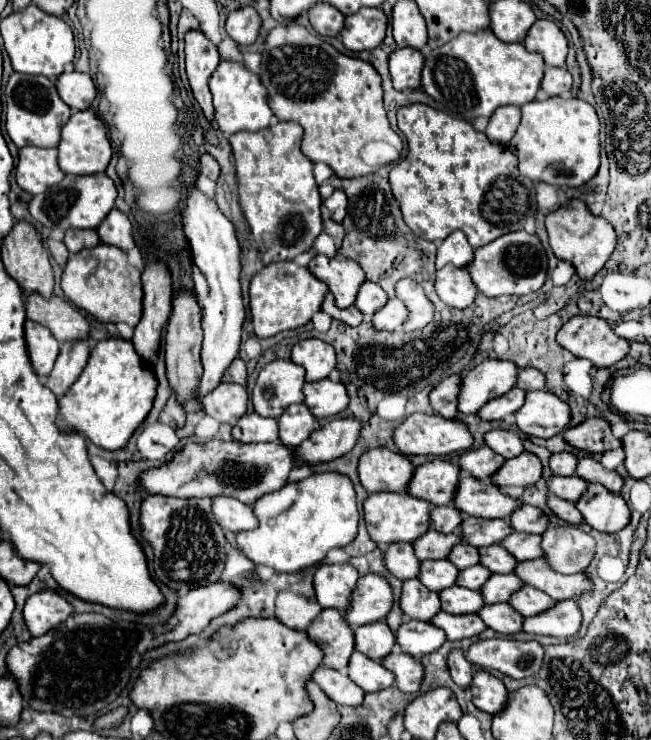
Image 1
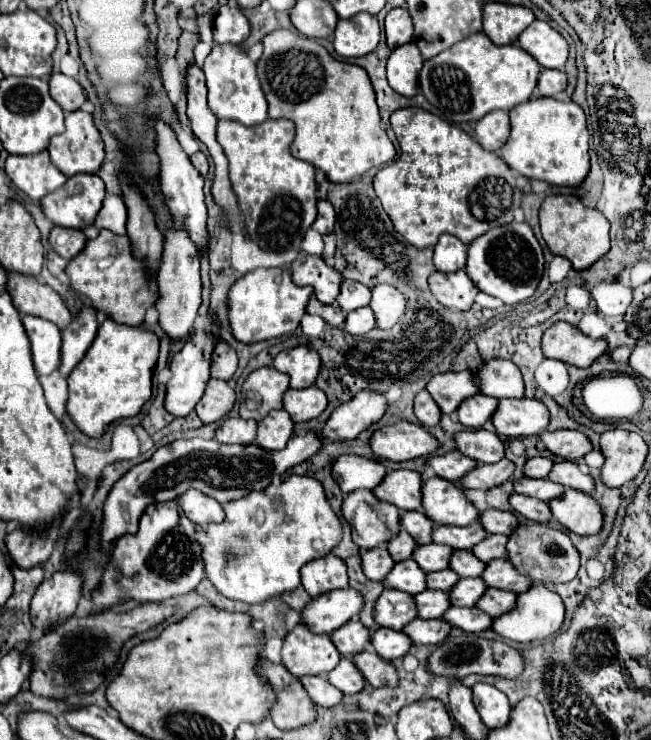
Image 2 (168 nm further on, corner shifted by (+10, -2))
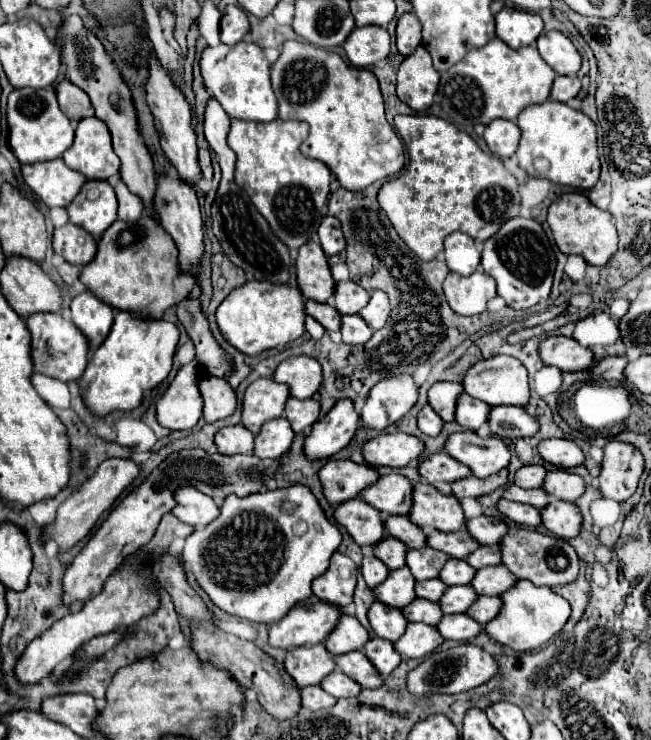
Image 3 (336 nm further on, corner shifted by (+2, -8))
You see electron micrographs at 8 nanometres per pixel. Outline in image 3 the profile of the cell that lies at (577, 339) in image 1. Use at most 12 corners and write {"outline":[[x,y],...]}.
{"outline":[[568,336],[540,344],[546,366],[582,372],[594,362],[590,348]]}

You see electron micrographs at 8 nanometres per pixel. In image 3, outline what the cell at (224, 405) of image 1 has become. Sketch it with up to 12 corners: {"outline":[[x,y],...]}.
{"outline":[[200,380],[204,420],[234,414],[236,394],[226,380]]}

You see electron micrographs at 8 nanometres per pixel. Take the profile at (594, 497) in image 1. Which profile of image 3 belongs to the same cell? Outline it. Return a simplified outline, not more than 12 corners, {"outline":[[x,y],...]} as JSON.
{"outline":[[550,498],[542,524],[558,538],[576,538],[582,514],[574,502]]}

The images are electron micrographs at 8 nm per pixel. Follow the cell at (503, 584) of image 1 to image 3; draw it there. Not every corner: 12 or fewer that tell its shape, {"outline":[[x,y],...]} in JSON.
{"outline":[[470,584],[450,586],[440,598],[444,614],[468,612],[478,594]]}

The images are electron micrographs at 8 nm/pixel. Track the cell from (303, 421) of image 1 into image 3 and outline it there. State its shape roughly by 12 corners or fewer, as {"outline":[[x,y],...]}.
{"outline":[[286,418],[270,420],[256,434],[254,454],[280,458],[294,432]]}

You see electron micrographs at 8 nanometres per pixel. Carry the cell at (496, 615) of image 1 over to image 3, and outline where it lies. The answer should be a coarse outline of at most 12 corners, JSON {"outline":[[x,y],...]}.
{"outline":[[448,614],[438,630],[446,640],[466,642],[484,626],[466,614]]}

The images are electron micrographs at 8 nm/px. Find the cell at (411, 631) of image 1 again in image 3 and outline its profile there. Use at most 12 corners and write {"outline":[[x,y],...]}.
{"outline":[[384,638],[368,640],[364,652],[382,676],[402,660]]}

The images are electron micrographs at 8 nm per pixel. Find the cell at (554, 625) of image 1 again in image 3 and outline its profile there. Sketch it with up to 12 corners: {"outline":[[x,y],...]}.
{"outline":[[518,580],[486,624],[492,640],[532,652],[558,634],[570,604]]}

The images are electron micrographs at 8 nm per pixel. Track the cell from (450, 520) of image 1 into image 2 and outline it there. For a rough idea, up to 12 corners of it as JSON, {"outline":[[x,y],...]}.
{"outline":[[402,512],[400,522],[416,544],[432,542],[434,524],[422,512]]}

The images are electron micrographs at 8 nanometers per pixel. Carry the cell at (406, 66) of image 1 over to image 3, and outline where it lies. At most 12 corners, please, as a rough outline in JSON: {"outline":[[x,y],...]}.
{"outline":[[424,46],[398,68],[396,94],[426,110],[440,74]]}

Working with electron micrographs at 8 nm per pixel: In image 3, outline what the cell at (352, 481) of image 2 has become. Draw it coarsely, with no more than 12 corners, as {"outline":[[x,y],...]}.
{"outline":[[328,460],[318,476],[332,506],[360,496],[376,468]]}

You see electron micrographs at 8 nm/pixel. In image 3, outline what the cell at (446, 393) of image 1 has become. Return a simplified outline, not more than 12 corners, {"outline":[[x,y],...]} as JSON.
{"outline":[[430,404],[418,412],[418,428],[438,436],[444,420]]}

